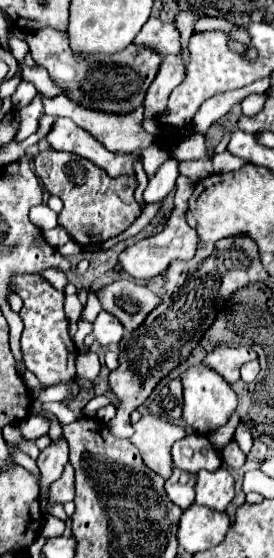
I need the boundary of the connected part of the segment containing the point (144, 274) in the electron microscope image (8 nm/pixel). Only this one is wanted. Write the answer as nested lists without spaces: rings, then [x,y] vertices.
[[[178,176],[178,182],[176,182],[176,196],[174,196],[174,212],[170,214],[170,220],[168,220],[168,228],[156,236],[150,236],[150,238],[144,238],[140,240],[138,244],[126,248],[122,254],[120,254],[120,266],[124,268],[124,272],[128,272],[130,276],[134,278],[140,278],[140,280],[150,280],[154,276],[162,276],[168,266],[176,260],[192,260],[194,258],[194,252],[196,252],[196,246],[198,246],[198,236],[192,228],[188,228],[186,220],[184,220],[184,208],[186,208],[186,202],[188,202],[188,196],[192,194],[192,182],[184,176]]]

